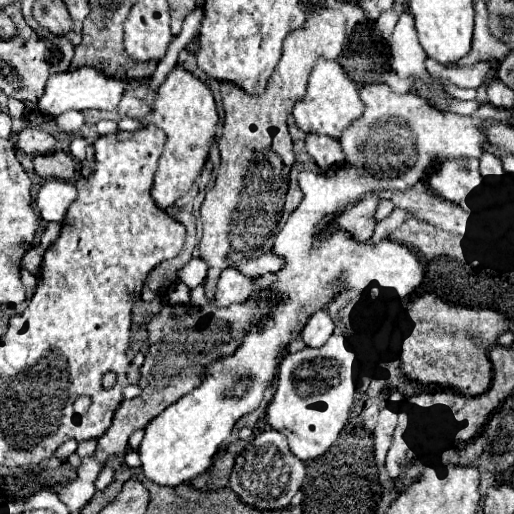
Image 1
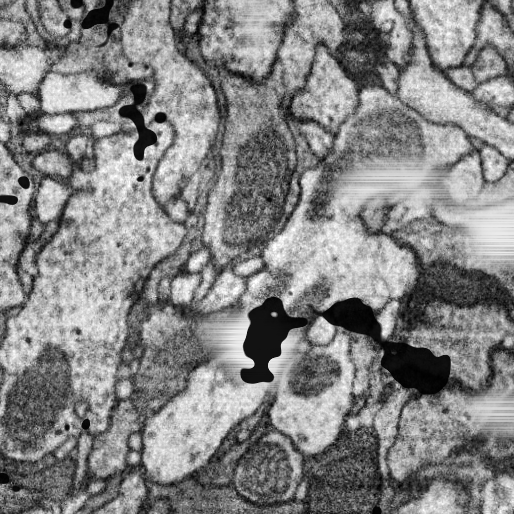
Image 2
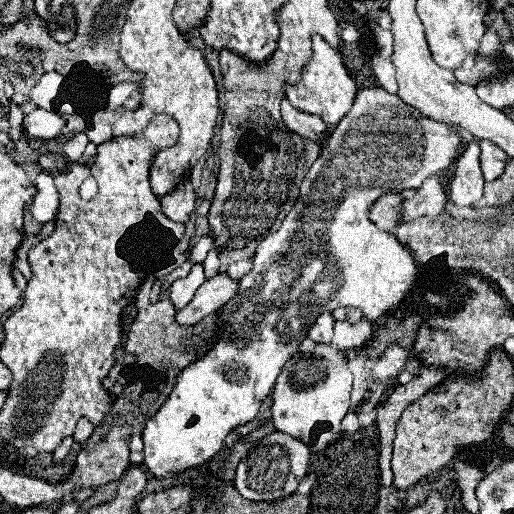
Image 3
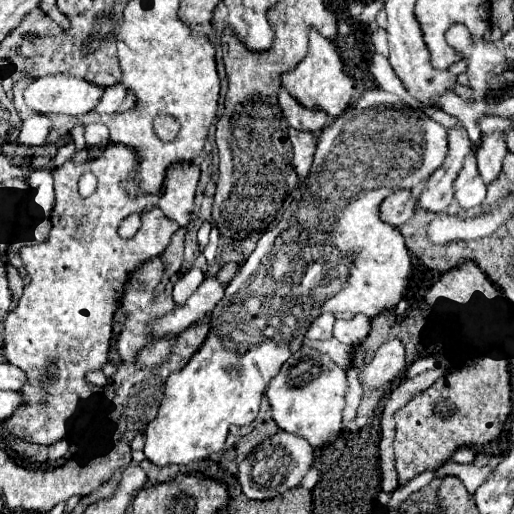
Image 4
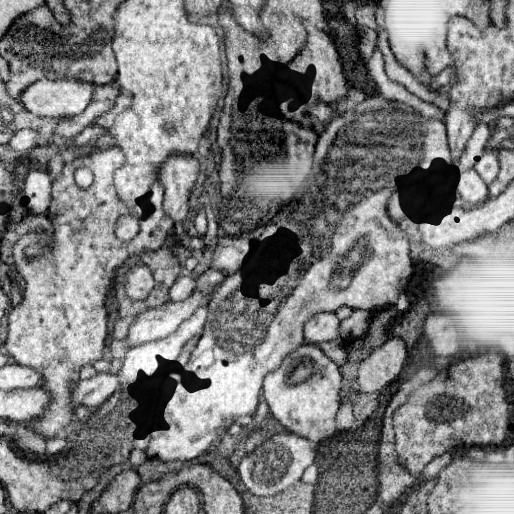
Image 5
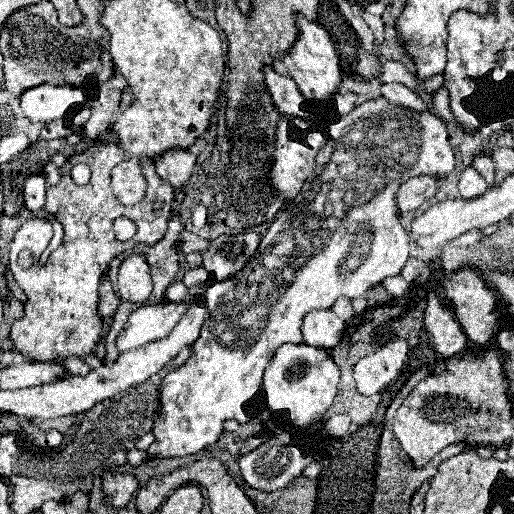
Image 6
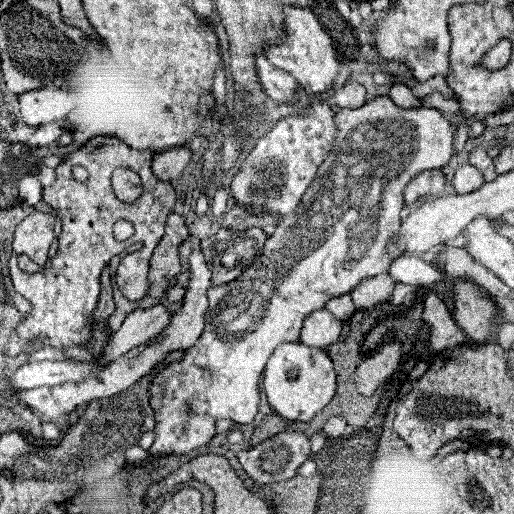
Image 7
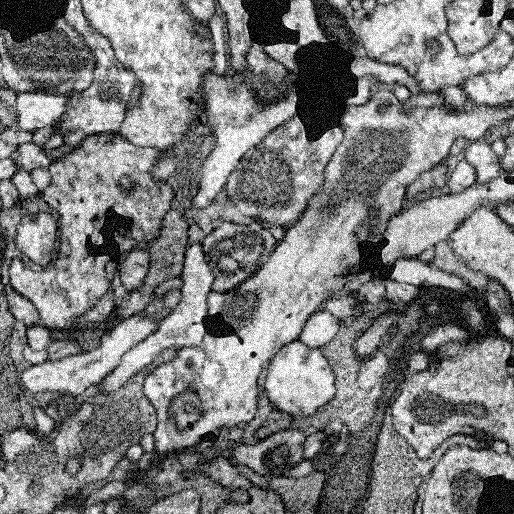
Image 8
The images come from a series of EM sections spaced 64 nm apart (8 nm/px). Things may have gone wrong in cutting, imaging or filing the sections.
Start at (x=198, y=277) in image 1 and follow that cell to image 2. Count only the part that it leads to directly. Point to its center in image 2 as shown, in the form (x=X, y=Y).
(x=198, y=260)

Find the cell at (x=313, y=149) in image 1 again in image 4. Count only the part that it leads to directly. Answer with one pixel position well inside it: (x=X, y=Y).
(x=296, y=116)

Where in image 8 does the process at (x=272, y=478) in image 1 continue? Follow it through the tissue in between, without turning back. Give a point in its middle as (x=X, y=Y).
(x=276, y=455)

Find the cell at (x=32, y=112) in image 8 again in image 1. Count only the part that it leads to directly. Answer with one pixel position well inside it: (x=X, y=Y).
(x=84, y=89)

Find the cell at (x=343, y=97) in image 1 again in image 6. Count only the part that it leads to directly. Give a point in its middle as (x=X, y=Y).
(x=313, y=62)

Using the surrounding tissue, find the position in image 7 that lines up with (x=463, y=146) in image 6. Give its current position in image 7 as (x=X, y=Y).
(x=463, y=146)

